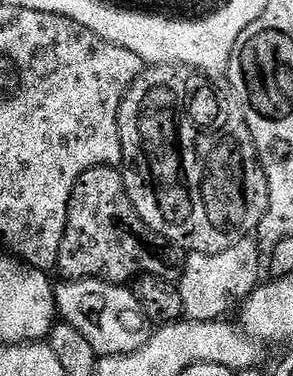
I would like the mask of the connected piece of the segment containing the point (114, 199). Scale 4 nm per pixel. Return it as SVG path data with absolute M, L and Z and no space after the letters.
M99 166L98 168L86 172L76 185L75 192L72 193L72 204L68 207L68 227L64 233L62 240L62 248L60 249L60 260L58 263L59 273L64 273L63 277L68 280L95 280L98 282L111 282L113 284L128 284L140 277L141 274L156 274L159 278L169 280L175 279L177 275L184 269L186 261L186 252L181 246L175 246L170 240L166 240L160 234L156 234L144 223L138 216L138 212L134 208L134 204L130 204L130 196L126 192L126 184L124 183L124 175L119 169L111 166Z

